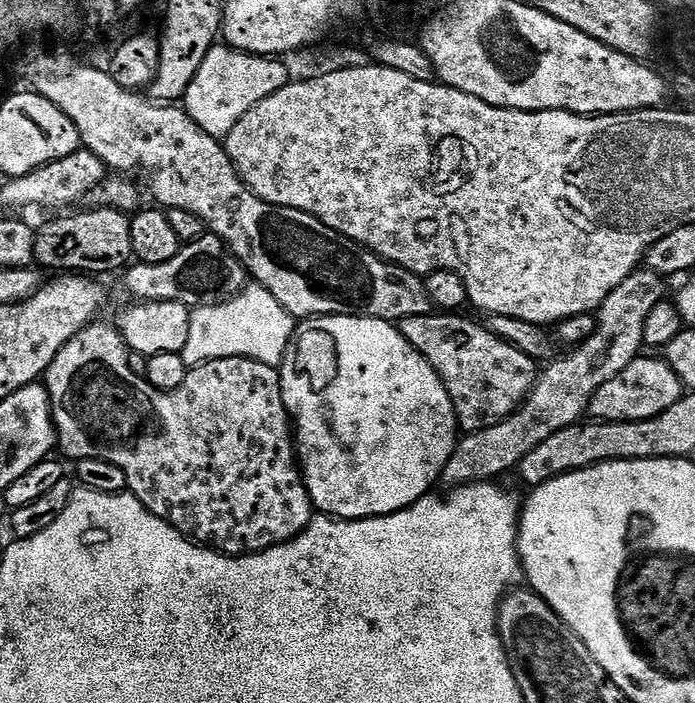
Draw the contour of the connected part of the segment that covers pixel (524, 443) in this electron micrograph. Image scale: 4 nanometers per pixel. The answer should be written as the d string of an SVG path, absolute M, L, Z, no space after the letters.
M641 266L628 275L626 282L622 282L622 286L614 286L614 290L610 290L606 302L602 302L595 313L596 329L594 334L590 334L590 338L586 338L584 344L575 345L571 350L565 351L568 353L564 357L561 355L559 358L553 359L545 367L549 368L545 372L543 369L537 375L532 392L520 405L517 412L510 414L502 422L498 422L486 430L467 433L457 443L450 462L446 462L442 477L443 483L448 483L448 486L459 486L495 481L500 478L496 476L510 471L511 468L513 471L519 466L522 458L526 458L526 454L530 454L530 450L534 450L534 446L546 442L546 438L550 438L550 434L558 434L558 430L562 430L566 426L581 423L585 419L592 395L602 386L606 386L606 382L610 382L618 374L622 374L622 370L626 370L626 366L630 366L630 362L641 355L642 349L645 347L642 330L646 327L646 317L654 306L658 306L660 300L665 299L664 284L666 284L665 277L660 276L657 272L651 272L646 266Z

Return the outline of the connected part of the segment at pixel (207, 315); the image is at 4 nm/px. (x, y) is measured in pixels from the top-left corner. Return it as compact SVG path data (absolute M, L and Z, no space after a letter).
M248 286L243 292L231 296L228 300L193 307L191 313L190 338L186 338L186 346L182 353L188 365L204 364L207 360L232 360L235 356L245 356L246 359L257 360L260 364L273 364L273 366L283 364L288 343L292 340L294 317L281 306L278 298L274 298L274 294L270 294L270 290L259 286Z

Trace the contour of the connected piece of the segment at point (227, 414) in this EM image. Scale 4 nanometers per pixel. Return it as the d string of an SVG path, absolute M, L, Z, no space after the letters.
M100 323L87 324L78 335L70 338L70 342L62 346L62 350L42 377L42 383L48 389L48 397L52 403L52 422L59 451L64 451L63 455L72 462L86 458L102 458L118 466L118 470L126 474L127 491L138 497L155 516L162 518L173 528L177 528L188 539L196 541L201 546L215 548L216 551L223 552L225 556L247 556L250 552L261 552L267 548L273 548L275 544L285 544L287 540L293 540L298 533L303 532L312 520L314 509L308 487L304 485L304 478L300 471L294 443L294 428L290 423L288 408L284 405L279 375L204 376L200 380L200 388L185 386L173 392L163 392L150 386L148 380L134 374L134 370L128 367L130 349L119 327L115 323Z

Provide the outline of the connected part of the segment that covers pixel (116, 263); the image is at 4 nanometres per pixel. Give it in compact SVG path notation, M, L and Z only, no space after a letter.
M88 206L85 209L85 212L72 212L69 216L48 220L41 228L35 229L35 263L41 269L57 268L55 271L60 274L97 274L123 269L133 259L130 242L132 216L117 208Z

